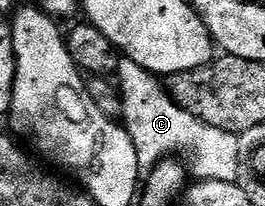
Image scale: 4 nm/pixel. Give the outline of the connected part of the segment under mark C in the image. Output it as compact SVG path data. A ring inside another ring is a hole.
M123 56L120 57L118 62L118 68L115 73L115 80L118 87L118 94L120 96L121 100L121 124L126 128L126 131L129 132L130 140L133 141L133 146L137 151L137 162L138 162L138 174L140 179L146 180L149 175L152 174L154 170L154 166L156 163L163 160L163 158L168 157L172 154L185 154L189 156L189 160L187 159L188 165L190 166L189 170L190 173L200 181L210 181L210 182L221 182L221 183L236 183L239 178L239 170L241 168L241 146L239 142L241 142L240 137L236 134L225 132L225 130L221 130L219 128L213 128L212 125L207 125L201 120L197 120L195 116L193 116L189 111L181 108L179 105L176 104L175 101L171 98L170 94L167 93L166 87L162 84L162 81L151 71L145 70L141 68L139 64L137 64L136 61L133 61L133 59Z

